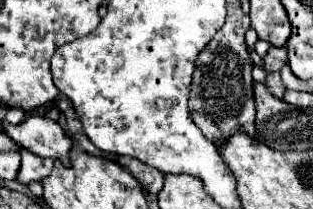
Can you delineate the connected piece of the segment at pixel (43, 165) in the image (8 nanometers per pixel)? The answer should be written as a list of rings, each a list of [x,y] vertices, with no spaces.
[[[29,151],[21,153],[21,169],[17,181],[29,185],[33,181],[43,181],[53,171],[53,159],[41,159]]]

